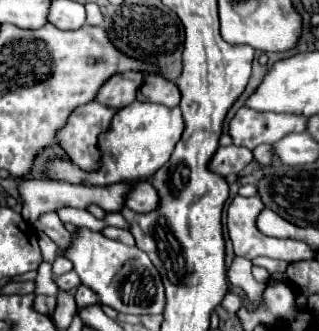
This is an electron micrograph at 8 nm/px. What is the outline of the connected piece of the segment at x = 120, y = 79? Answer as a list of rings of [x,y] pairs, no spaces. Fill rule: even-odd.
[[[123,71],[109,77],[97,91],[97,101],[109,109],[121,109],[135,101],[137,87],[141,87],[143,75],[139,71]]]

